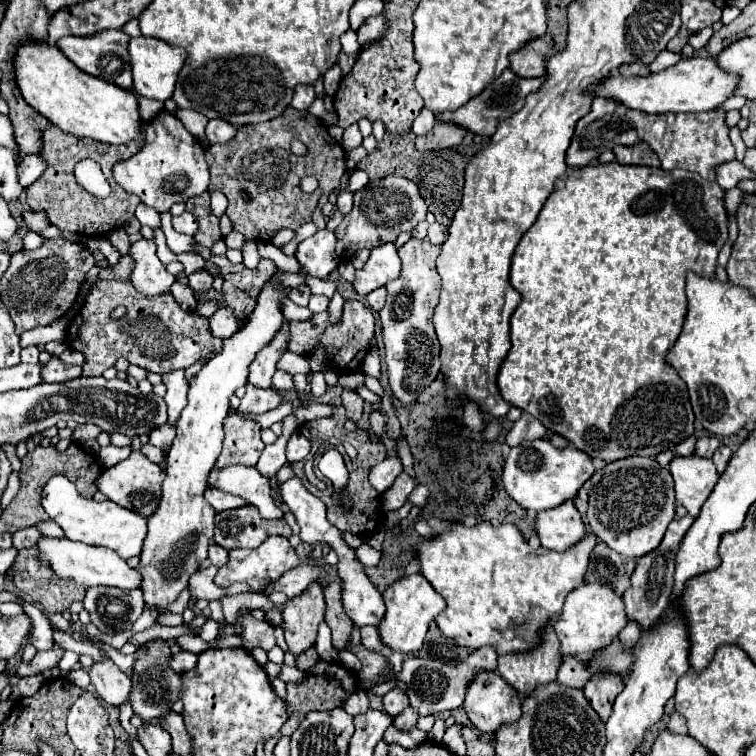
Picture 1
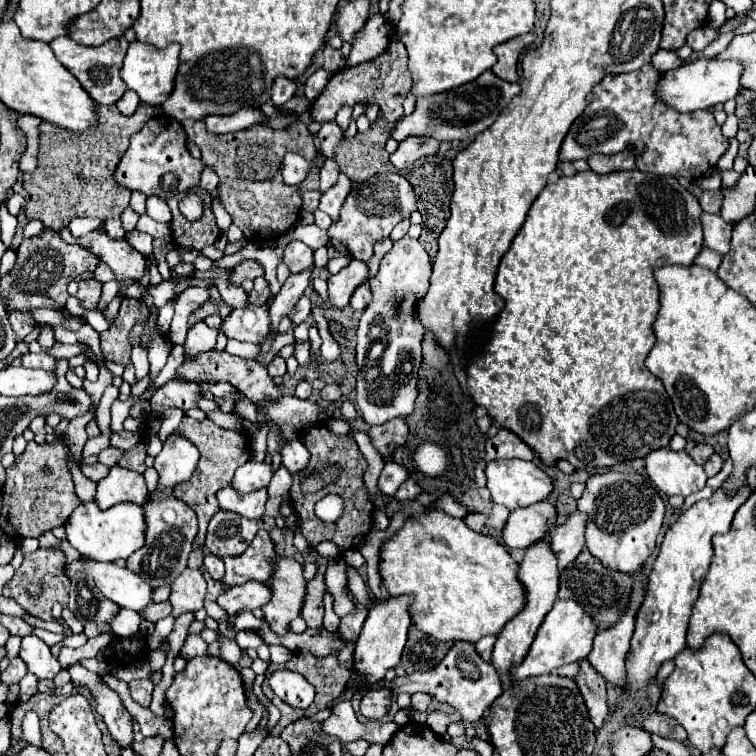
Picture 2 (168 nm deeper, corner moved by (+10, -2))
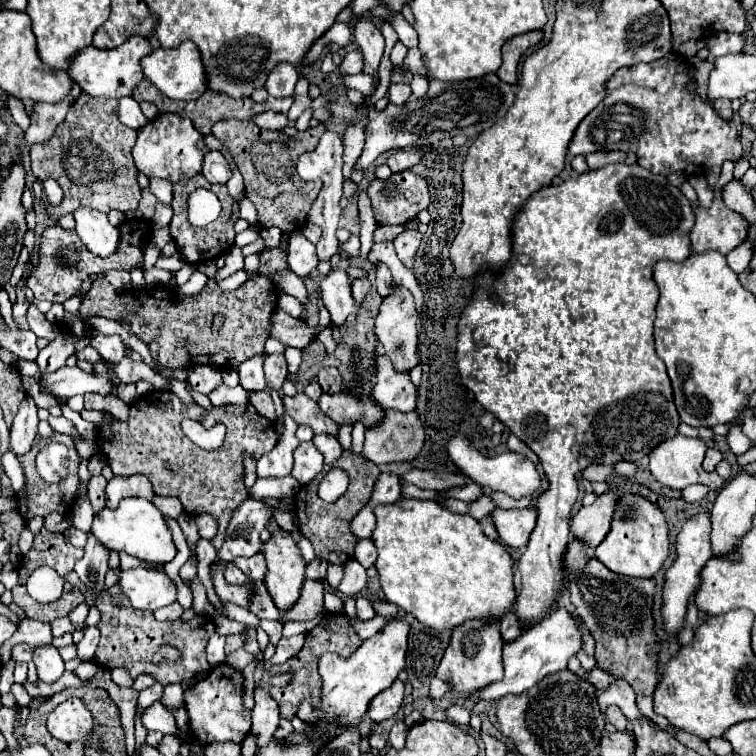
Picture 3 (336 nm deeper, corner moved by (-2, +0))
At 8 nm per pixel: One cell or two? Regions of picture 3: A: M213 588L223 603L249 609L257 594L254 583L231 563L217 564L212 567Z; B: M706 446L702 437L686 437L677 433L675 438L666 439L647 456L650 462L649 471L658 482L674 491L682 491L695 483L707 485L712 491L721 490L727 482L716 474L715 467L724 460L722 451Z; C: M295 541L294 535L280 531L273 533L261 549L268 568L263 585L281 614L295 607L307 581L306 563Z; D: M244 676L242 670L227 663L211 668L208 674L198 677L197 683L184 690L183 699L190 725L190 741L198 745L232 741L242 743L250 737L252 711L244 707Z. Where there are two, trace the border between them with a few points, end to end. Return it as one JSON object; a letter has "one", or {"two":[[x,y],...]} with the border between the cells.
{"A":{"two":[[222,565],[223,577],[228,582],[249,583]]},"B":{"two":[[707,448],[704,453],[702,466],[706,470],[714,472]]},"C":"one","D":"one"}

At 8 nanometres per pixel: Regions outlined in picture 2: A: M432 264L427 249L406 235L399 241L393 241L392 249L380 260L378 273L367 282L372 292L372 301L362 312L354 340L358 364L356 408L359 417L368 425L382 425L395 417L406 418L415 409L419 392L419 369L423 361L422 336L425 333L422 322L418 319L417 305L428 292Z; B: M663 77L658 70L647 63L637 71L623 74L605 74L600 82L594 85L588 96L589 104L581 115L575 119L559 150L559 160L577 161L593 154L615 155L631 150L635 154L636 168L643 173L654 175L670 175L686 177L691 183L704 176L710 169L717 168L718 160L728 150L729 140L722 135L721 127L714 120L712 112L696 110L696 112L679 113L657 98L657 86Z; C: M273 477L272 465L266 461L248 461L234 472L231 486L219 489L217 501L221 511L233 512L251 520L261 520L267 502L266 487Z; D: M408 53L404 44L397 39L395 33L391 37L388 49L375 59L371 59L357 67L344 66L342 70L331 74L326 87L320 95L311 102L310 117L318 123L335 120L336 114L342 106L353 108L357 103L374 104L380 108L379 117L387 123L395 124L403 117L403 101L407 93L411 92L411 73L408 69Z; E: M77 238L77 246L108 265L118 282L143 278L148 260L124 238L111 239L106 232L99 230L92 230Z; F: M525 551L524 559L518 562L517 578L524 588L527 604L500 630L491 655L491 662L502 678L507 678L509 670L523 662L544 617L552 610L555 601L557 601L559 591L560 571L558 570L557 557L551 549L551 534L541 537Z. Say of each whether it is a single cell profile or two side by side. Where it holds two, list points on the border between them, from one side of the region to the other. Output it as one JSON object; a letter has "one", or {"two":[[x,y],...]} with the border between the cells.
{"A":"one","B":"one","C":{"two":[[231,485],[242,492],[264,488]]},"D":"one","E":"one","F":"one"}

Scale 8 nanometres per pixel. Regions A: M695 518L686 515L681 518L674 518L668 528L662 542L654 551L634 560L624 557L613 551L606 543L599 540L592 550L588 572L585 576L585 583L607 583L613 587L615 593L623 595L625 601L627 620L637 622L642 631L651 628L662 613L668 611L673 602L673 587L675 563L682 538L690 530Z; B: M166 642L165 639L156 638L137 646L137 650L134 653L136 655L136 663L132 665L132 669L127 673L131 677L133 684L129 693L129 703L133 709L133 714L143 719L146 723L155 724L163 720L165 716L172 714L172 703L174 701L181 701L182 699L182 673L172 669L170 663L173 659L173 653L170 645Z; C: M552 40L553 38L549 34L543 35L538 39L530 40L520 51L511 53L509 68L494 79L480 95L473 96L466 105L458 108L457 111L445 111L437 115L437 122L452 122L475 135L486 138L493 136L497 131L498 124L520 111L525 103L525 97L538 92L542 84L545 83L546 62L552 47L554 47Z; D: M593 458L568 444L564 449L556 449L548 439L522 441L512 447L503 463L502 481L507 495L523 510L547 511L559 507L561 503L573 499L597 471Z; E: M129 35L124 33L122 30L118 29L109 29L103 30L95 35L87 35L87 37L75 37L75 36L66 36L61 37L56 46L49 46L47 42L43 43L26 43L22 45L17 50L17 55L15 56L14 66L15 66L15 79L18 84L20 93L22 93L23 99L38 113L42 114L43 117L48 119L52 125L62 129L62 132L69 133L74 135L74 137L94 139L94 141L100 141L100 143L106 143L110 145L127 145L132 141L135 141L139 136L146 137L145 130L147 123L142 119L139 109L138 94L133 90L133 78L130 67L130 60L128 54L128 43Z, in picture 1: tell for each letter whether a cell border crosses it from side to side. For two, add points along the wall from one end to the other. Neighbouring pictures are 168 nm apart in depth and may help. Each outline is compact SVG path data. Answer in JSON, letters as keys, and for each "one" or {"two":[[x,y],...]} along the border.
{"A":{"two":[[637,560],[630,575],[630,584],[623,594]]},"B":"one","C":{"two":[[508,68],[519,76],[544,77]]},"D":"one","E":{"two":[[57,45],[57,48],[79,69],[117,84],[120,87],[132,90]]}}

